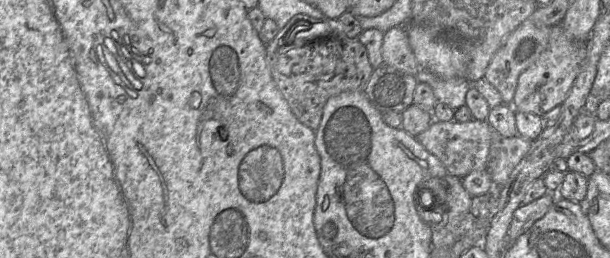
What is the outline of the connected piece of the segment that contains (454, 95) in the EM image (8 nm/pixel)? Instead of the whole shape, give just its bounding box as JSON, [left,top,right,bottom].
[416,70,473,111]

